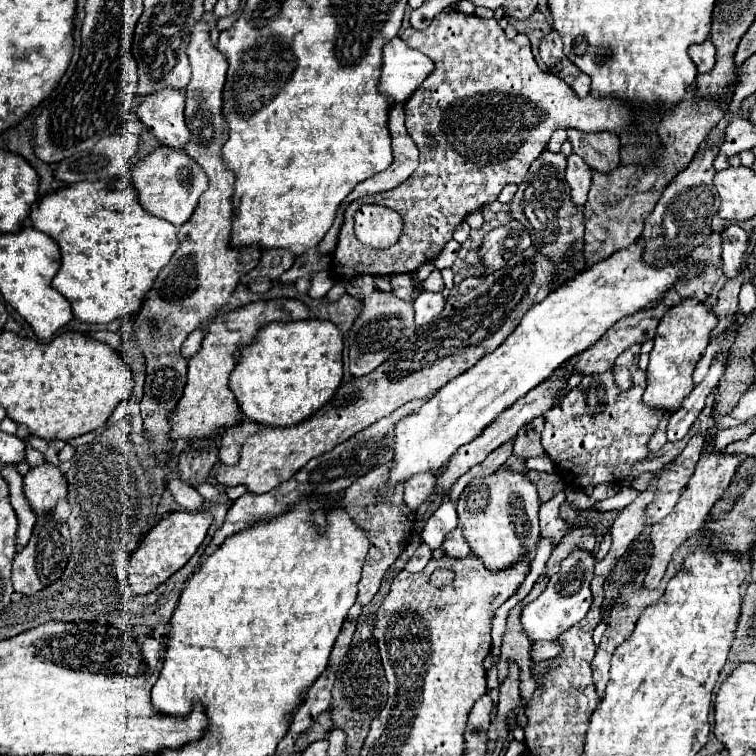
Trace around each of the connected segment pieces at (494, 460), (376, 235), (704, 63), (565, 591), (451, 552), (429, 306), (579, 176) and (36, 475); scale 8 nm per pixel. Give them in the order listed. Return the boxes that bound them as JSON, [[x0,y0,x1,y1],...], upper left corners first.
[[447,441,513,503],[355,205,403,249],[689,39,715,73],[521,551,595,643],[441,527,471,559],[413,291,445,325],[567,153,591,205],[23,463,67,515]]

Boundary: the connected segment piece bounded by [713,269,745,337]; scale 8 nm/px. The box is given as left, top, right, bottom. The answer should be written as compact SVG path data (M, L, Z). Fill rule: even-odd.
M741 269L735 277L727 279L725 285L721 287L721 291L717 295L717 305L715 305L715 315L717 315L719 323L713 329L713 337L717 331L725 329L725 325L729 325L729 321L737 313L737 295L739 295L739 289L743 283L745 283L745 269Z

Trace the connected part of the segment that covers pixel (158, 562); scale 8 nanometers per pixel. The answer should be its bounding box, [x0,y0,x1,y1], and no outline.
[127,511,213,595]

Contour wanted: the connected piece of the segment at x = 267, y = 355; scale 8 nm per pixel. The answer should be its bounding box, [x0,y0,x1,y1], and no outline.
[231,319,343,427]

